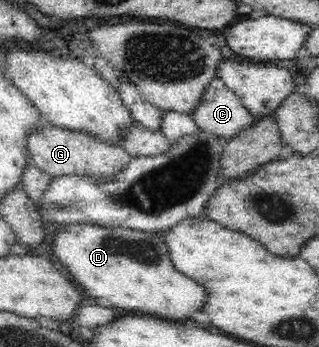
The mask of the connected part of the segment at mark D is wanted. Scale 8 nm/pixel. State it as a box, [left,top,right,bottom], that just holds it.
[52,224,204,320]

